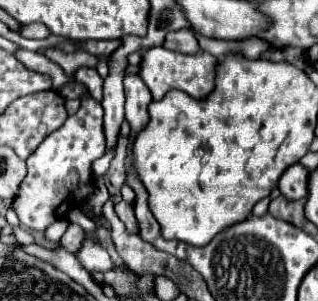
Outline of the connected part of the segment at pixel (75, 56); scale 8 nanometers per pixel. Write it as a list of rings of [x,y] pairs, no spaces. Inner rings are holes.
[[[47,50],[45,56],[59,64],[67,76],[73,76],[73,72],[79,66],[87,66],[87,68],[95,68],[99,64],[99,58],[93,54],[87,54],[85,50],[77,50],[77,52],[63,52],[63,50]]]

